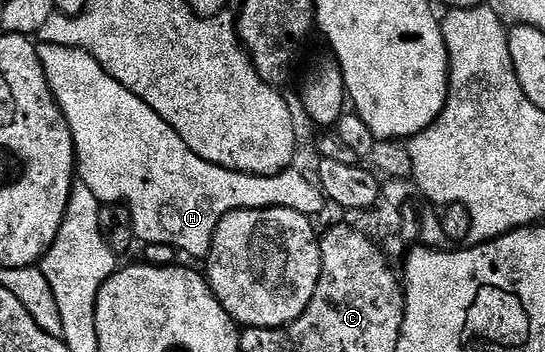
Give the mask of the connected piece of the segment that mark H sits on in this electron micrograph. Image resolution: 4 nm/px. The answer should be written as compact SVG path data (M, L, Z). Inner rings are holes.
M43 44L37 45L37 54L43 63L53 98L71 127L77 152L76 176L87 183L91 191L95 191L98 201L122 201L129 208L129 217L139 240L149 245L170 245L173 249L182 249L193 257L205 259L208 258L217 225L231 211L290 209L313 219L327 206L327 198L321 189L312 180L309 182L297 167L285 167L280 170L282 173L273 171L268 177L260 177L254 173L224 169L195 155L195 151L183 143L179 134L150 105L120 85L93 54L82 49ZM113 149L129 149L129 153L125 153L125 157L113 157Z

